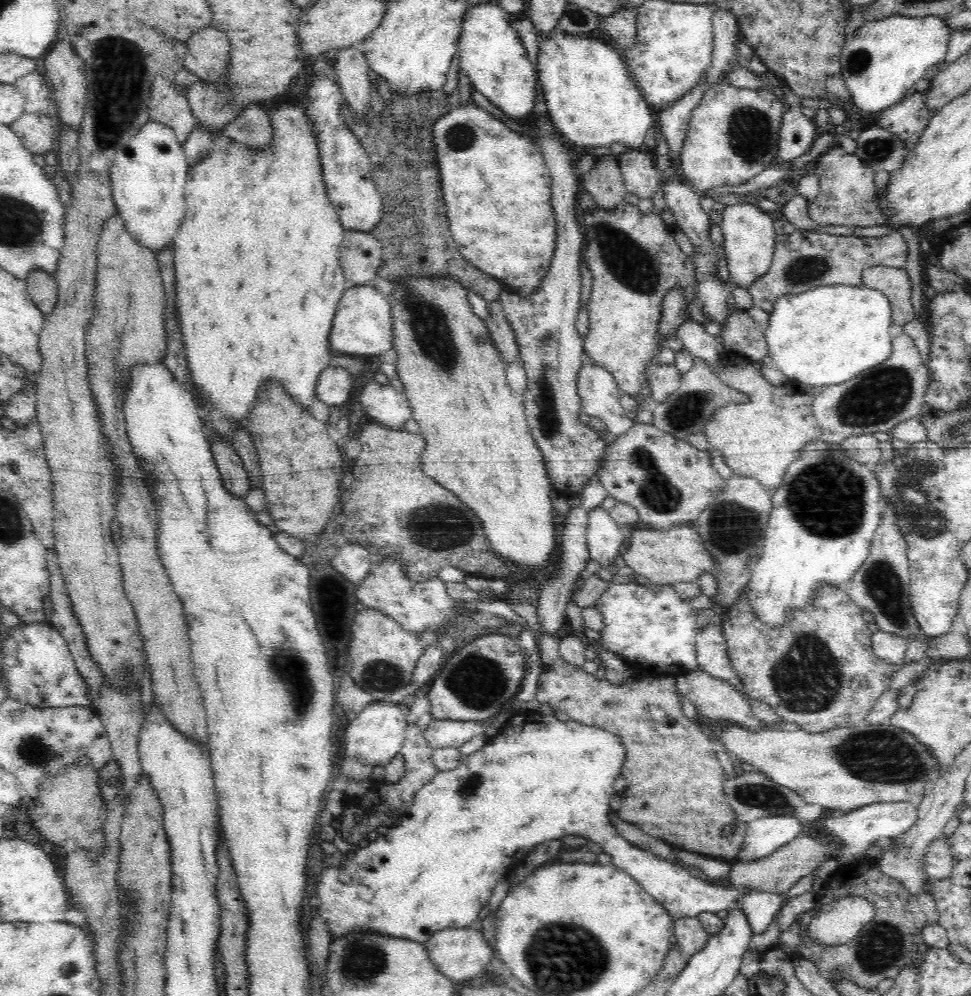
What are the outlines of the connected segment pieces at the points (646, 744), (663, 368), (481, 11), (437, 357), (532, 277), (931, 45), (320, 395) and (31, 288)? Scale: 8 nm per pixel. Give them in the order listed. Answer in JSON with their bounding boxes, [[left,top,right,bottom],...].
[[535,659,747,862],[647,364,681,403],[457,1,536,120],[389,276,560,574],[433,103,556,297],[840,16,952,112],[316,367,354,408],[26,270,58,318]]

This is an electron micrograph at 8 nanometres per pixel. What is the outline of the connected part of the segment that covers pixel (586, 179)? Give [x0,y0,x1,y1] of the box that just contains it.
[581,155,626,208]

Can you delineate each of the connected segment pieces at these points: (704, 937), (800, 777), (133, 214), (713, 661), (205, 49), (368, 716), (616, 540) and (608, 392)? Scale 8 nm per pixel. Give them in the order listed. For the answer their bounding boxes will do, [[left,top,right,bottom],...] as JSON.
[[673,917,709,957],[710,723,941,812],[110,121,188,252],[695,623,746,693],[184,25,231,84],[346,701,409,766],[587,506,626,567],[577,363,635,435]]

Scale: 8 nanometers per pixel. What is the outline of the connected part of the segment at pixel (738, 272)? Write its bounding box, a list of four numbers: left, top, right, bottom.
[719,204,777,288]

